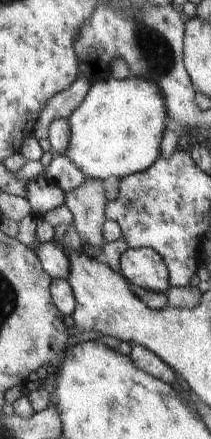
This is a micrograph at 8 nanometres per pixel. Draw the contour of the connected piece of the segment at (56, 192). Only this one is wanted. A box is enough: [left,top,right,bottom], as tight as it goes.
[26,176,65,217]

